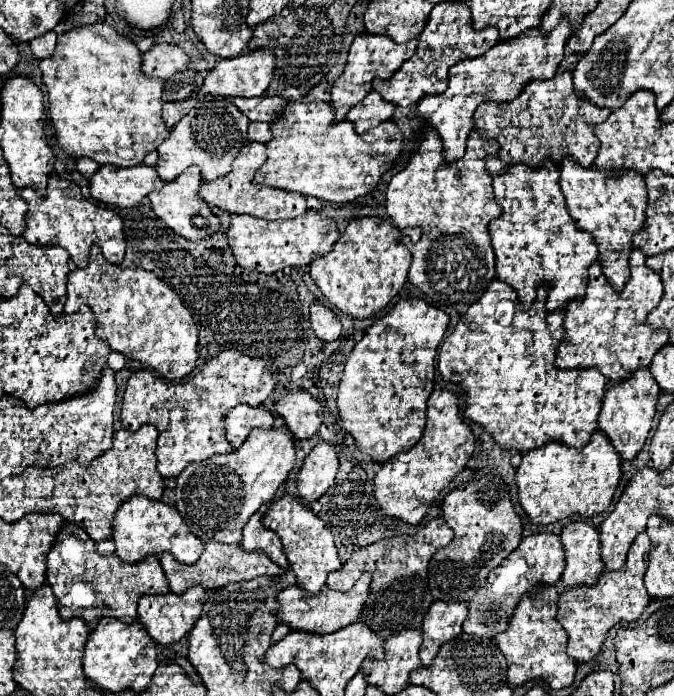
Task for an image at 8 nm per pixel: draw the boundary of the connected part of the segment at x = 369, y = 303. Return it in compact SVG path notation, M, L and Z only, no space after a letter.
M357 218L349 222L347 230L333 244L333 250L327 256L313 260L313 264L309 266L311 278L315 280L323 296L343 314L361 320L371 318L381 312L393 296L397 296L407 280L411 252L403 244L403 238L409 238L415 244L419 240L419 230L397 230L383 218Z

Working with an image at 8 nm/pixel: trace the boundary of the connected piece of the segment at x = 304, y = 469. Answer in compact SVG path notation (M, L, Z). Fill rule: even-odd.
M327 442L317 444L311 450L311 454L305 458L305 462L297 474L297 492L295 494L303 502L313 504L333 484L337 466L339 466L339 460L337 460L335 448Z

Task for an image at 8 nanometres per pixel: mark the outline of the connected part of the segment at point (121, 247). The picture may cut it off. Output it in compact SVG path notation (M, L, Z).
M57 176L49 178L47 196L39 196L33 188L19 190L21 198L29 204L27 212L27 228L23 238L35 246L61 246L69 252L71 260L85 268L89 264L89 250L97 244L111 264L121 264L125 258L125 236L123 236L123 220L111 212L103 210L81 196L81 190L75 182L61 180Z

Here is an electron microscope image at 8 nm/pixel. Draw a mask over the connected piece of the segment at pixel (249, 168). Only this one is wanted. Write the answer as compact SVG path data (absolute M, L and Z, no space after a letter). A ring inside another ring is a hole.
M257 142L247 144L241 150L241 154L233 160L233 170L223 178L217 178L213 182L203 182L199 188L199 196L211 208L219 208L229 214L249 214L263 220L285 220L285 218L297 218L305 214L305 196L253 184L253 174L265 162L265 158L267 158L265 144L257 144Z

